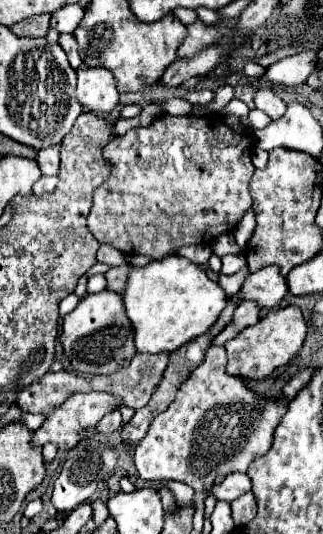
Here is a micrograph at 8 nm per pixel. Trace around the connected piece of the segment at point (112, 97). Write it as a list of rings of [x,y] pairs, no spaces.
[[[82,67],[78,71],[78,101],[94,113],[110,113],[118,105],[118,91],[112,73],[102,67]]]

